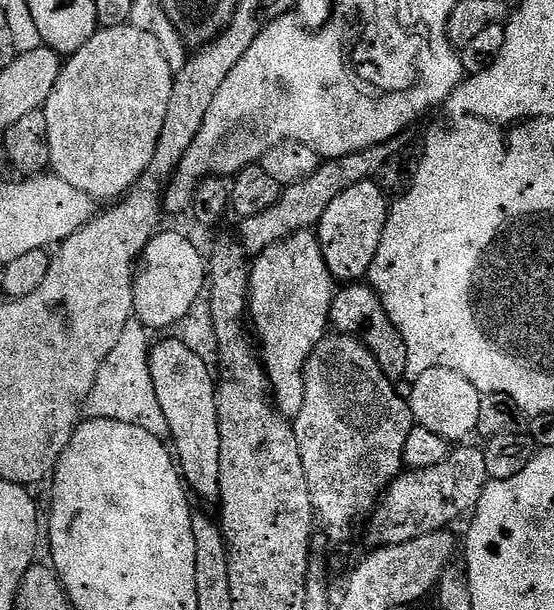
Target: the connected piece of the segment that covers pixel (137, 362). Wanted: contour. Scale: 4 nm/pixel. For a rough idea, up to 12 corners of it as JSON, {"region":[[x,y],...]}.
{"region":[[132,316],[98,370],[86,419],[171,438]]}

